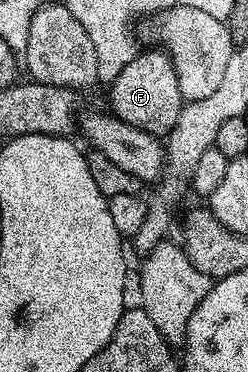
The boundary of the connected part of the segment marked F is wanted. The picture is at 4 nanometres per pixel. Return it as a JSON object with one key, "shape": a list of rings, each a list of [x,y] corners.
{"shape":[[[141,49],[118,72],[118,76],[107,87],[108,102],[112,105],[111,113],[126,124],[134,124],[146,132],[157,136],[166,136],[178,124],[178,112],[184,107],[184,97],[178,88],[178,76],[170,56],[163,49]]]}

